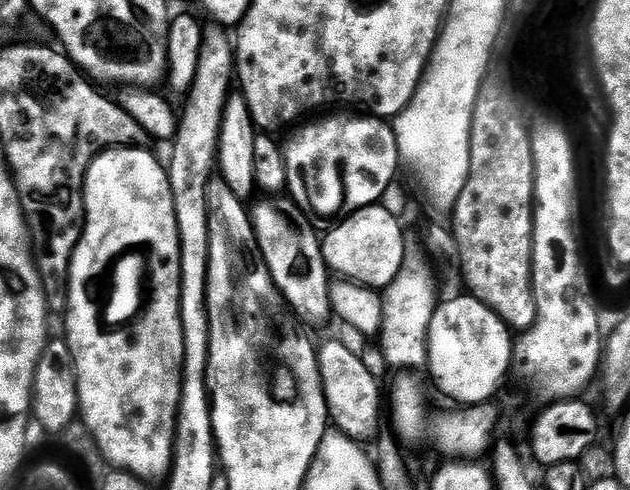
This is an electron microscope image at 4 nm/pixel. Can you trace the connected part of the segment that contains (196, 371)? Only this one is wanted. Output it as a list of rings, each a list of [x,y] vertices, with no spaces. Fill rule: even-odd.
[[[214,23],[210,25],[203,30],[196,79],[187,92],[188,103],[180,113],[178,133],[171,144],[172,155],[167,166],[181,239],[181,325],[185,339],[185,363],[177,417],[177,427],[180,429],[186,429],[186,425],[206,425],[206,421],[211,419],[206,384],[210,348],[210,320],[207,318],[206,307],[207,267],[210,259],[208,185],[216,165],[218,135],[222,128],[226,100],[230,96],[230,81],[232,85],[234,75],[234,47],[221,26]]]

